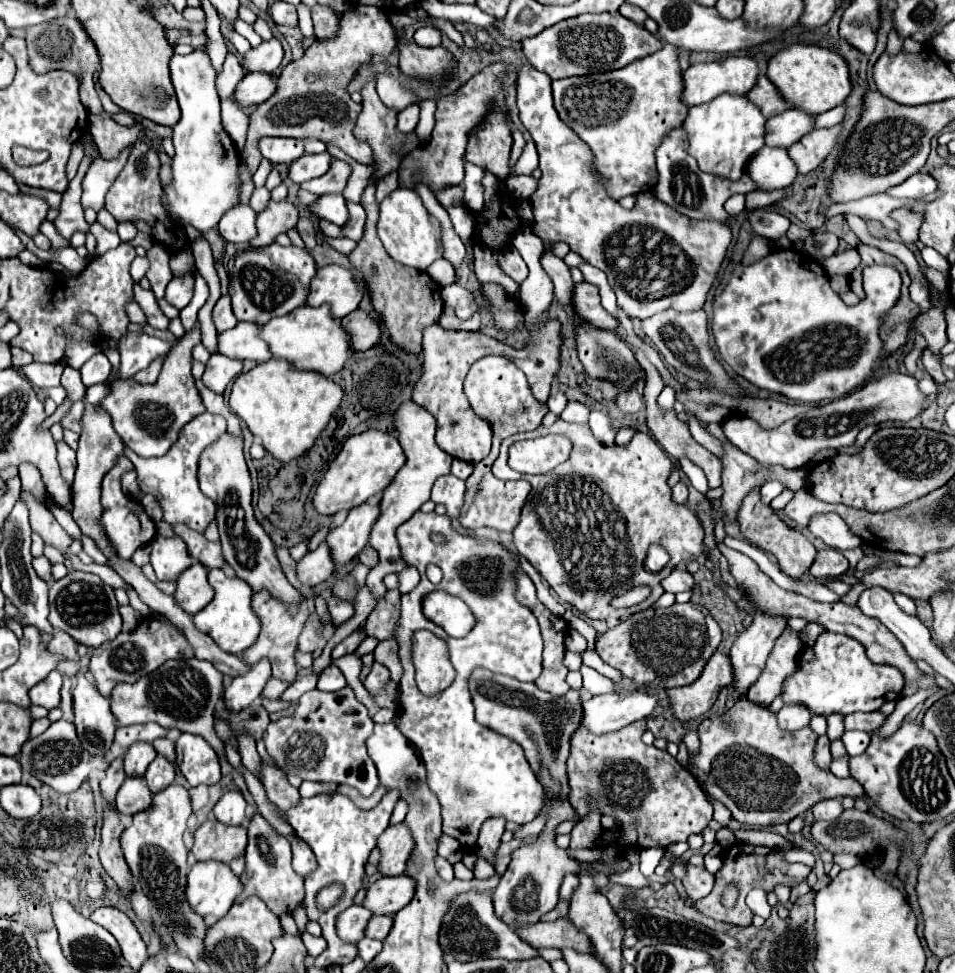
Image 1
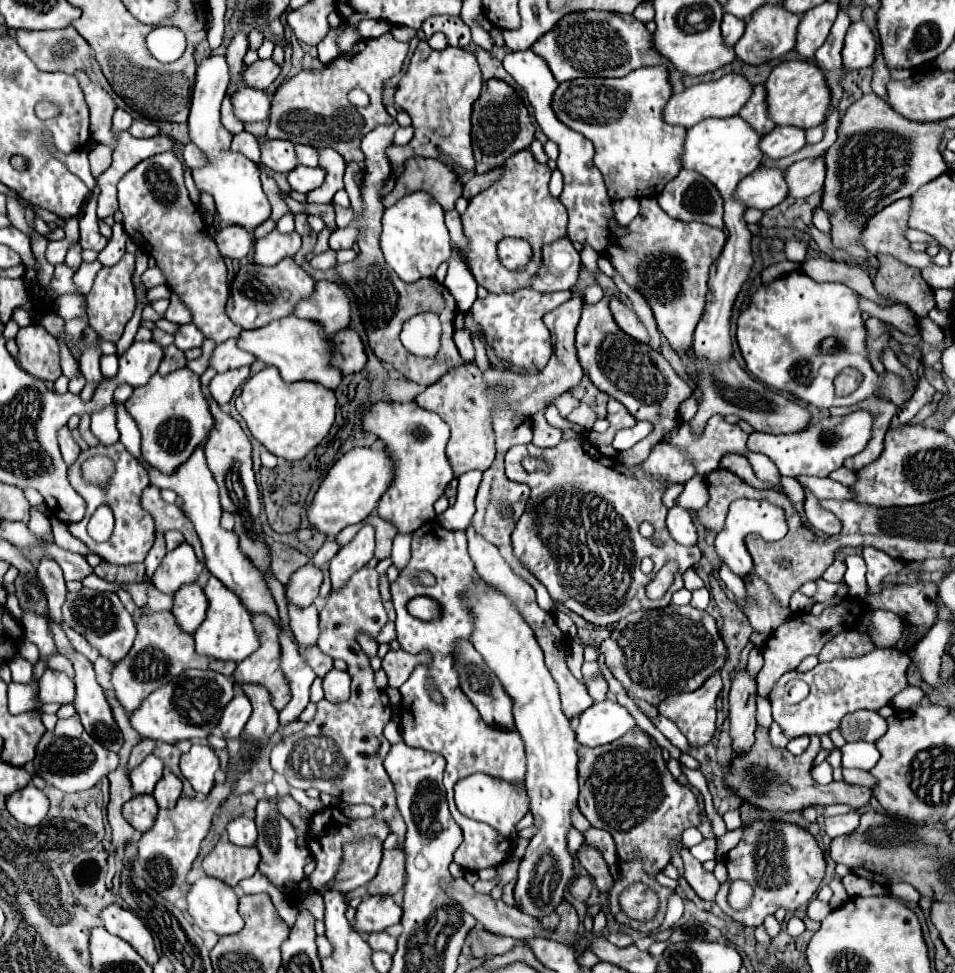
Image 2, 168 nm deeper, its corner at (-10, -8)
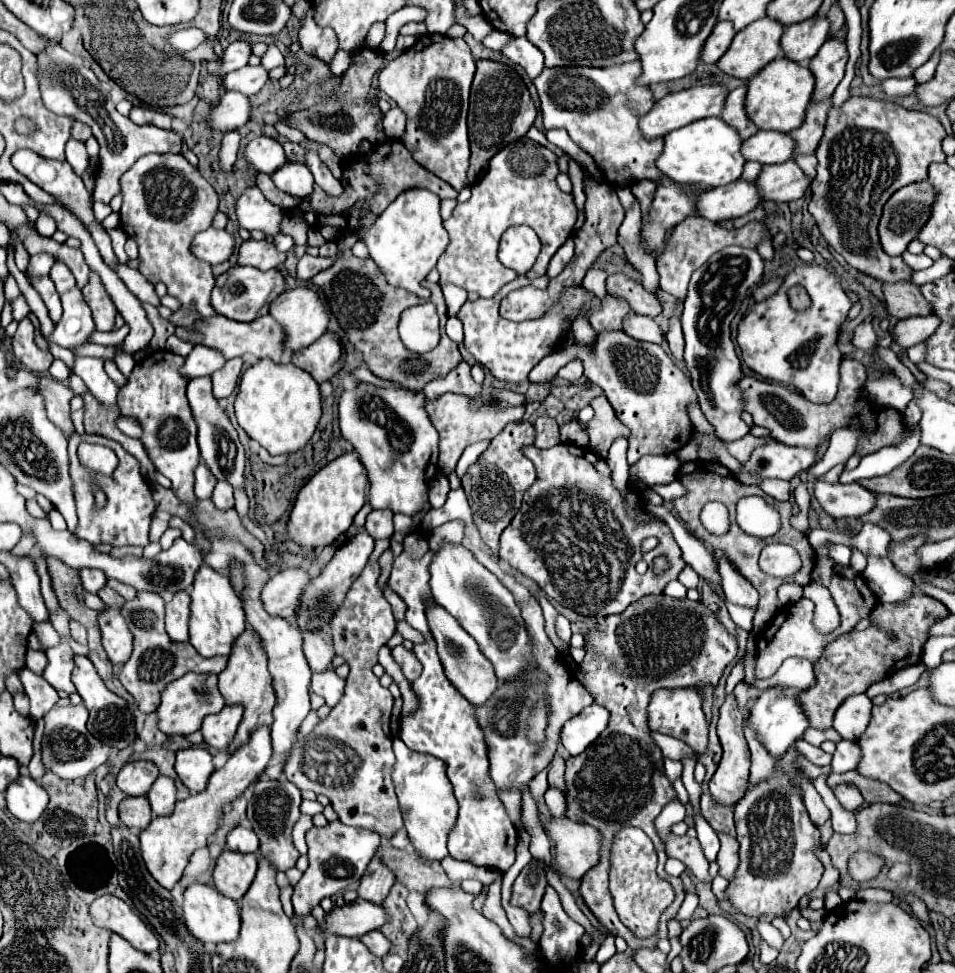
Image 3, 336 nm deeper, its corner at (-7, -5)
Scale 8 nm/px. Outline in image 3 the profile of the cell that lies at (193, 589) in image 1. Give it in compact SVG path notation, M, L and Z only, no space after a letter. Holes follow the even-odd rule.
M178 592L166 604L166 632L174 642L188 640L188 618L190 618L190 596L186 592Z

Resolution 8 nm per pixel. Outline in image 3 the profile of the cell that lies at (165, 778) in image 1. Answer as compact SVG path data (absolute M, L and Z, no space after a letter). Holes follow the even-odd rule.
M158 776L158 780L152 784L150 792L146 794L152 806L152 812L156 816L170 816L174 812L176 804L176 786L172 778Z

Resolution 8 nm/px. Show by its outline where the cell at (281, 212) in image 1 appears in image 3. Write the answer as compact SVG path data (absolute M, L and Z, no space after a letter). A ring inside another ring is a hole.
M246 240L238 248L238 266L254 266L258 270L278 268L286 260L284 252L278 252L272 242L264 240Z

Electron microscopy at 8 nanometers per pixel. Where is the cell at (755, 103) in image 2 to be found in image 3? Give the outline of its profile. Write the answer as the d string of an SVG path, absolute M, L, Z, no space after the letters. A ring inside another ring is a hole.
M738 86L736 90L728 92L726 102L724 102L724 110L722 110L722 116L720 116L724 122L734 126L734 130L738 130L742 140L746 140L746 138L750 138L752 134L758 132L758 128L746 118L744 98L746 98L746 86Z

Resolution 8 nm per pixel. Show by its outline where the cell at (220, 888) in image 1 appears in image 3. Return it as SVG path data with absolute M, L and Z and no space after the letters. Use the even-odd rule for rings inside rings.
M192 884L184 892L184 904L182 904L182 916L186 922L186 928L190 928L190 934L198 938L198 942L234 942L240 932L240 916L238 906L234 900L222 896L214 886L210 884Z

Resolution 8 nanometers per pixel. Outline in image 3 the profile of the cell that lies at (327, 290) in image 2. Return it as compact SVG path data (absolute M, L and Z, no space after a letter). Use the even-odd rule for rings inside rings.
M306 286L284 290L278 298L274 298L274 302L270 302L268 314L284 328L284 334L286 334L284 348L290 352L298 352L310 346L314 340L318 340L326 332L326 326L328 326L328 310L326 310L324 300Z

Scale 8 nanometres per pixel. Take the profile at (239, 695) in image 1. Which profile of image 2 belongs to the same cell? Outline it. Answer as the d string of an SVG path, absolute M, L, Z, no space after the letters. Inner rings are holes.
M237 693L233 697L233 701L223 711L223 717L219 721L221 733L225 737L231 737L231 739L239 737L249 721L249 717L251 717L251 711L253 711L253 707L251 707L249 697L245 697L243 693Z

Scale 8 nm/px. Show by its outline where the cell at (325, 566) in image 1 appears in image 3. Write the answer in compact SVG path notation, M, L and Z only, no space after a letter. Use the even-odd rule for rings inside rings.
M286 568L274 574L268 582L266 588L262 588L262 606L270 616L280 616L280 618L292 618L300 594L304 586L308 584L310 574L302 568Z

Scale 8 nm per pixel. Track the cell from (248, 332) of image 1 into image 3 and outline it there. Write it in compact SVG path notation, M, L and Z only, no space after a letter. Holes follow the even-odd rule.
M194 346L192 352L186 356L186 362L180 370L180 374L188 380L198 378L198 376L210 376L212 372L220 370L226 364L226 358L218 354L212 348L206 346Z

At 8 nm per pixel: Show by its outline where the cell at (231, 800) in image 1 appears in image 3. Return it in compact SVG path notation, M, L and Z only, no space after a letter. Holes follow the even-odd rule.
M238 826L228 834L228 848L234 852L258 852L258 836L254 830Z

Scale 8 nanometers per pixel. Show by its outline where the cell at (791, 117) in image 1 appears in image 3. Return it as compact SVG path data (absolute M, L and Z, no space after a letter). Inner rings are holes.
M760 130L758 134L742 142L742 156L746 160L760 162L762 166L786 162L790 160L792 152L794 152L794 140L782 132Z

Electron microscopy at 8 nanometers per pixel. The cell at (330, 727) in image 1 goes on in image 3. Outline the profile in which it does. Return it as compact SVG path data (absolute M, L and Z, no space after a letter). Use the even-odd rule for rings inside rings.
M368 562L348 590L342 608L338 608L330 620L336 654L350 666L348 684L330 716L322 720L312 734L296 742L284 766L284 778L294 782L300 790L328 796L342 824L374 830L380 838L390 840L404 826L392 782L396 760L392 752L390 716L394 698L388 688L380 686L372 668L378 664L378 650L394 636L396 620L378 588L378 576L378 562Z

